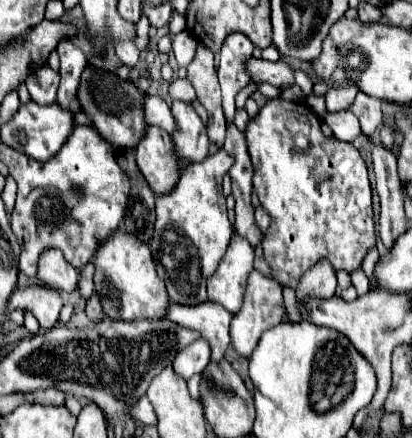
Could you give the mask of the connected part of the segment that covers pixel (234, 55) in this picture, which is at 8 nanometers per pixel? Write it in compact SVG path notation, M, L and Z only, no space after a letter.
M241 32L229 34L220 49L217 75L225 98L225 117L230 124L235 120L235 96L241 88L249 84L245 70L241 70L241 58L249 58L251 52L253 52L253 42Z

